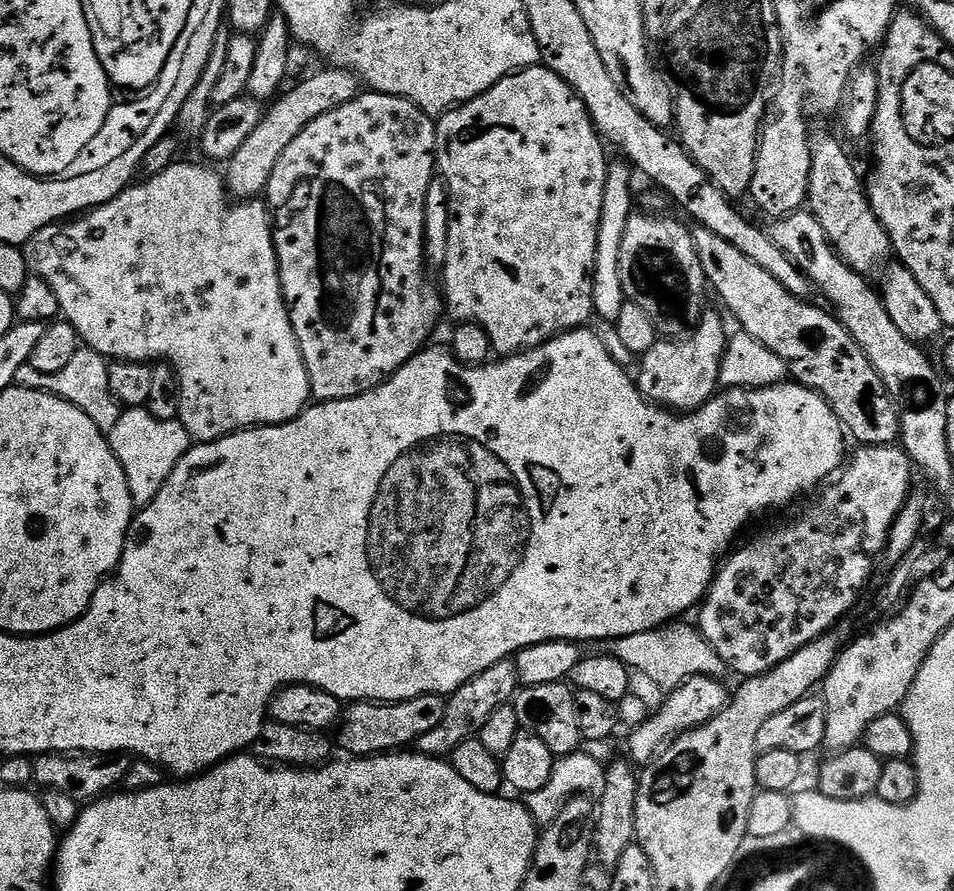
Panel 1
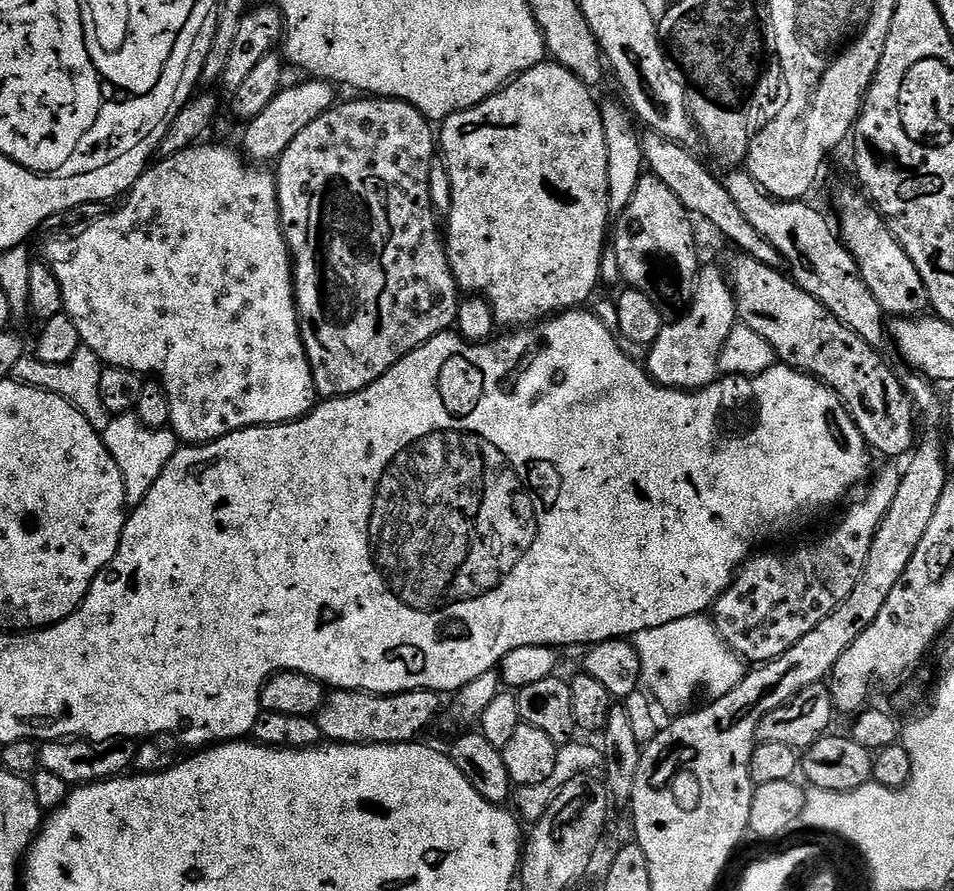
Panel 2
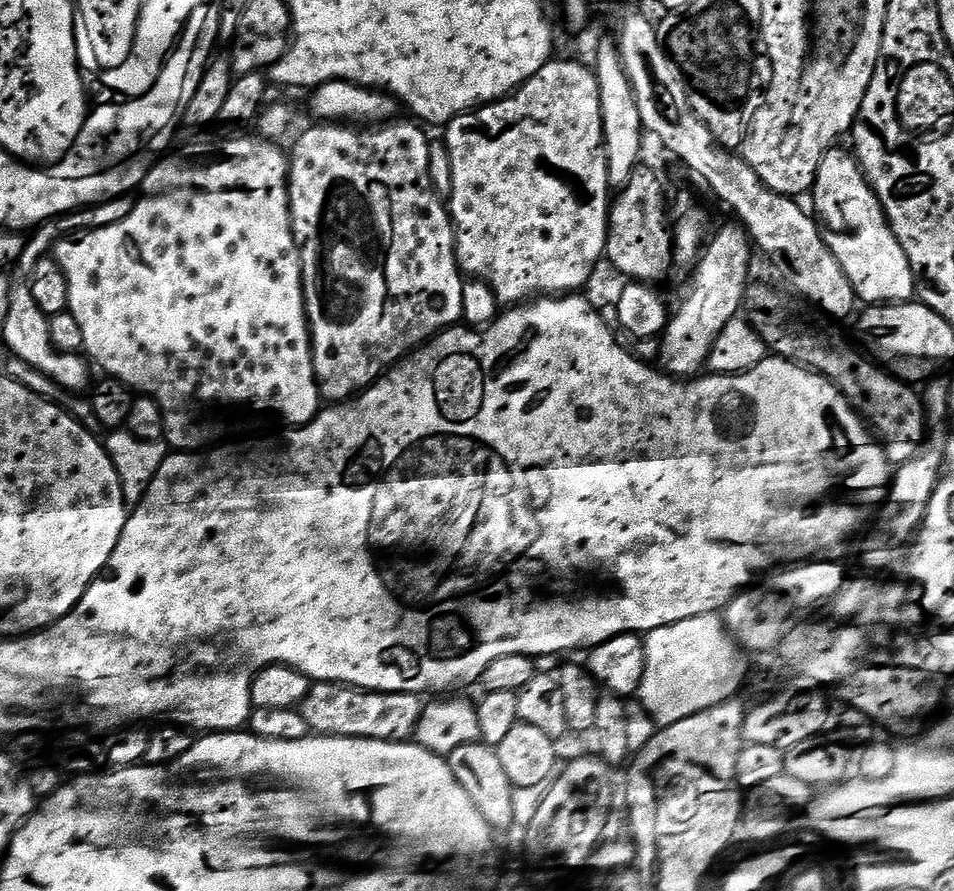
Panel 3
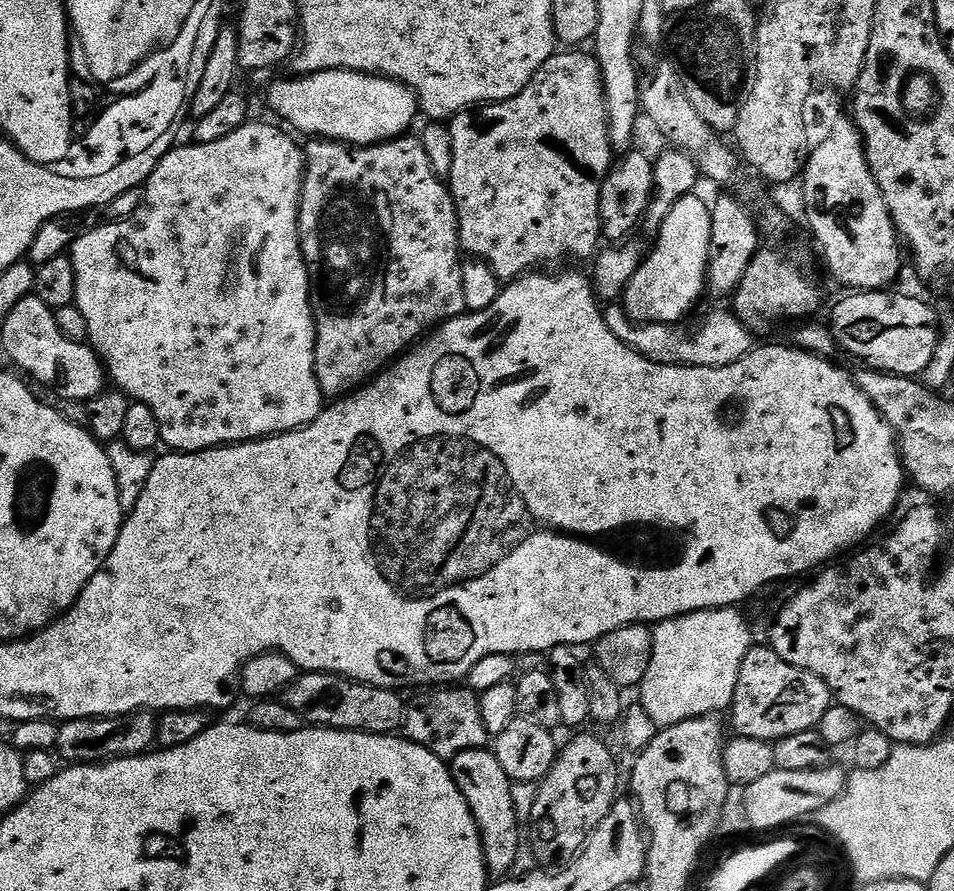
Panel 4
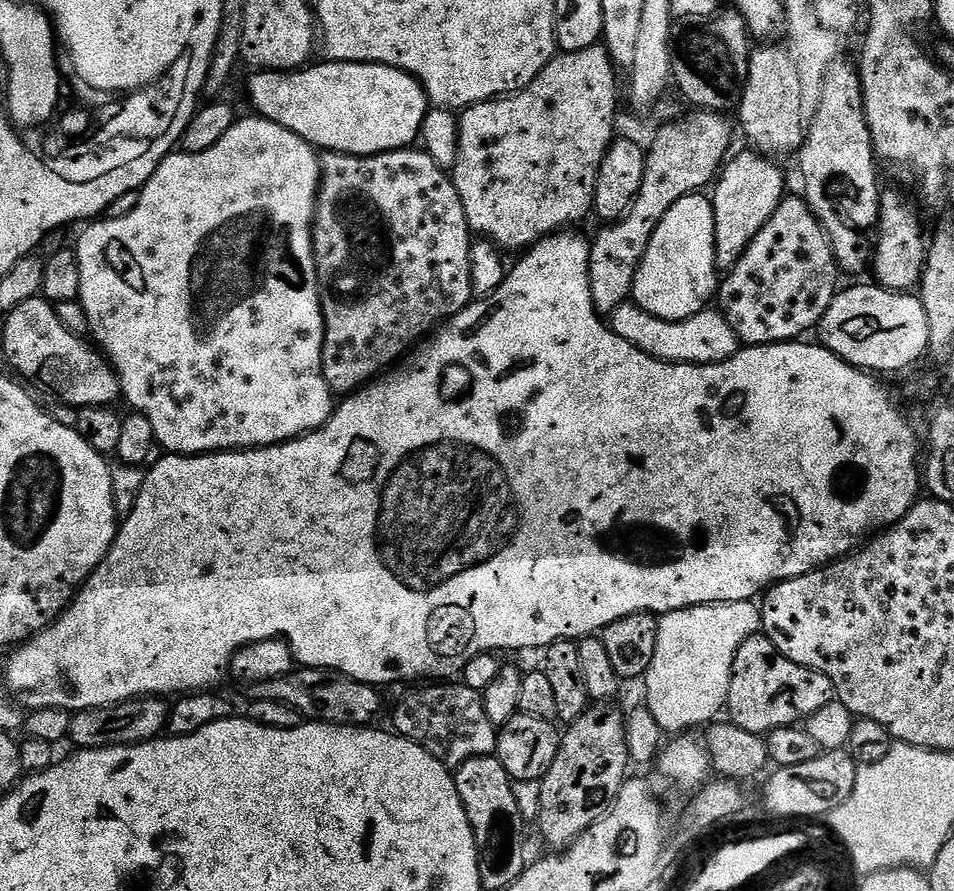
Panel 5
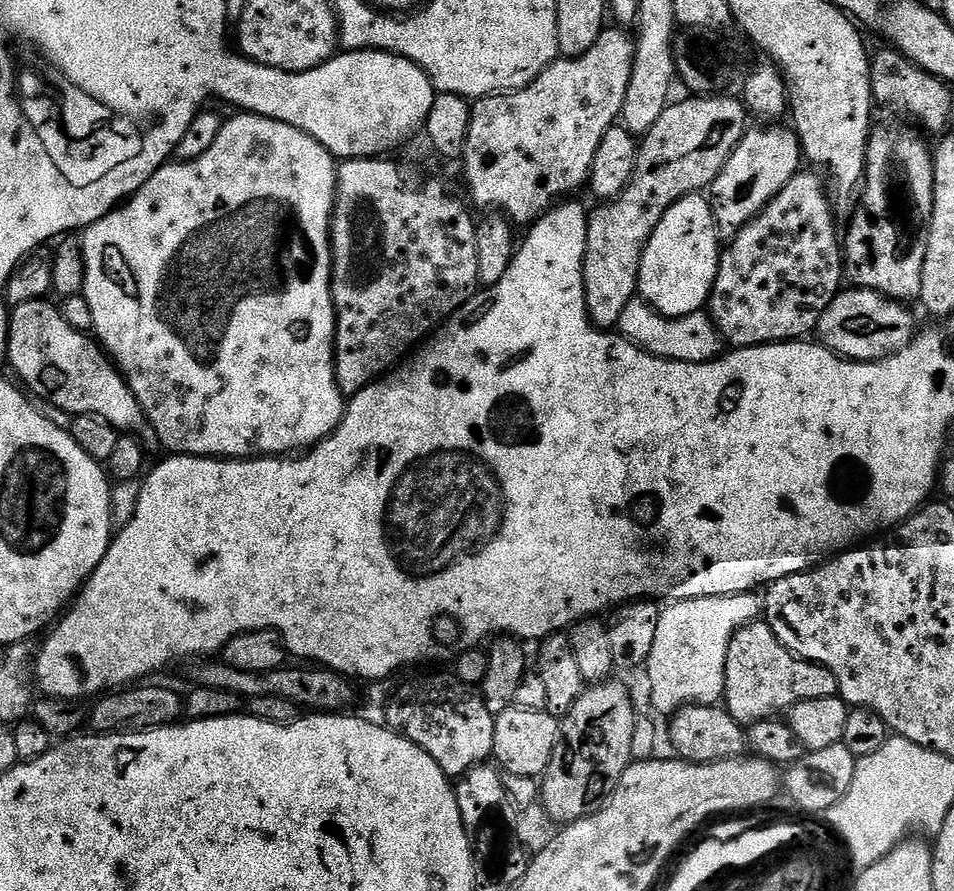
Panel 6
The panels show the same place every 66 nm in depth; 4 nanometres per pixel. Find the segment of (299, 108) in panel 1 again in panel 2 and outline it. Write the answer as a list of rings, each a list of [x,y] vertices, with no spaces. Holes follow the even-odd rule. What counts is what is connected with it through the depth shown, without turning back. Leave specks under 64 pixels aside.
[[[311,78],[305,79],[305,81],[305,84],[296,84],[293,88],[281,87],[274,102],[270,102],[270,106],[266,106],[266,110],[262,110],[262,114],[258,114],[258,118],[247,121],[245,128],[248,129],[244,132],[242,152],[249,161],[260,166],[268,166],[268,163],[271,165],[273,162],[279,161],[286,146],[290,146],[290,142],[294,142],[294,138],[298,138],[298,134],[302,134],[302,130],[306,130],[306,126],[310,126],[310,122],[314,122],[314,118],[318,118],[323,112],[330,111],[337,103],[337,89],[328,81]]]

